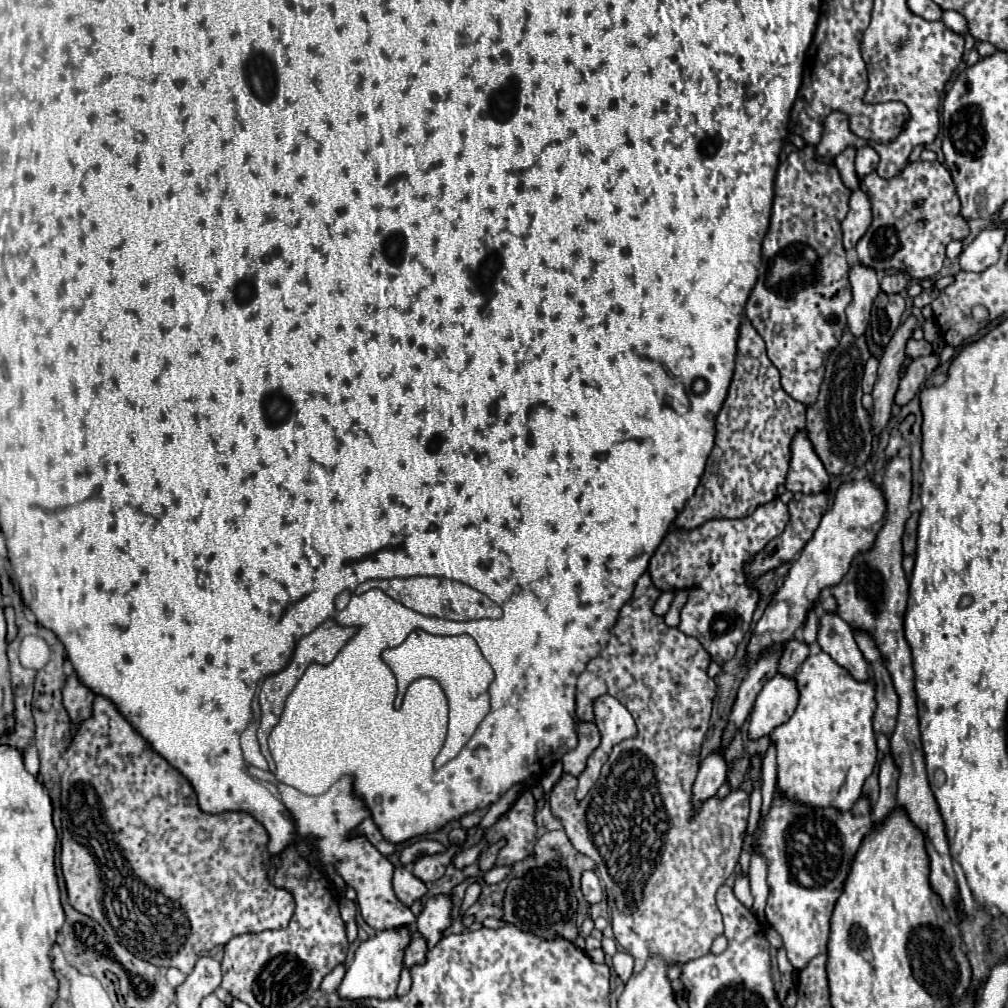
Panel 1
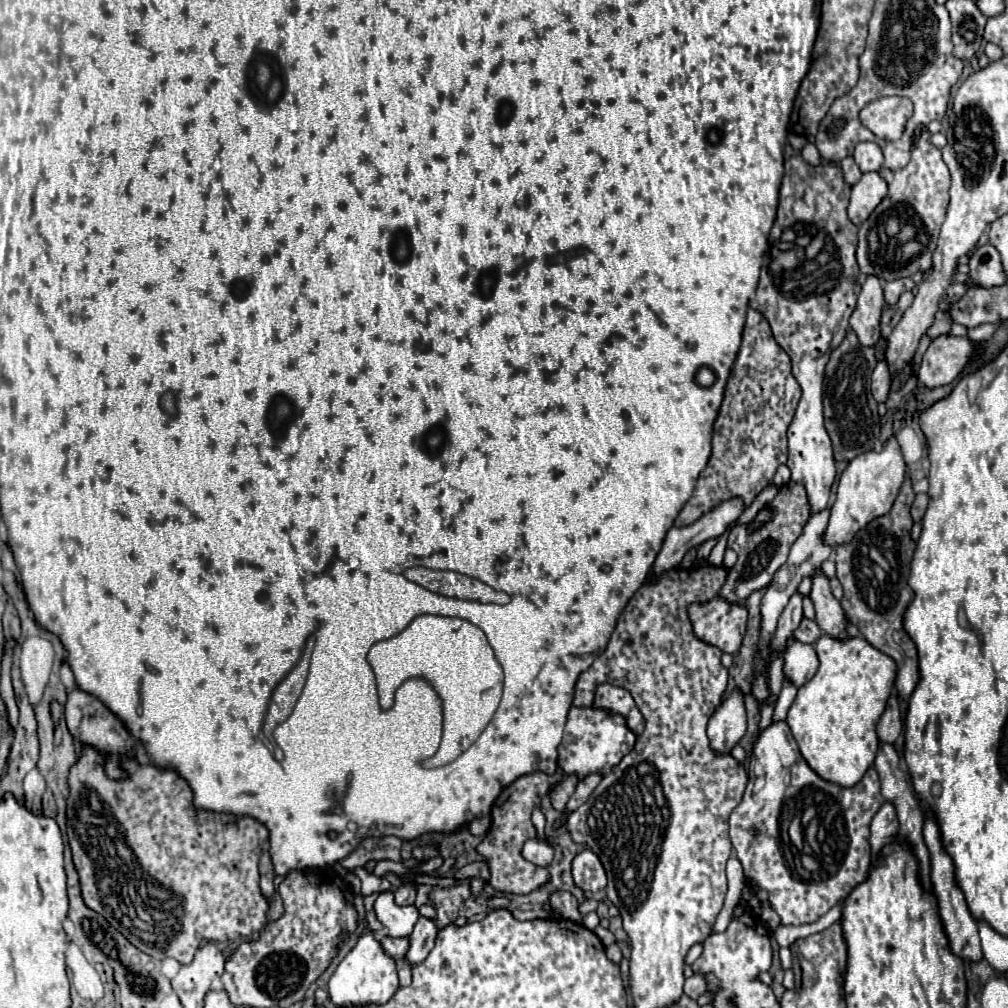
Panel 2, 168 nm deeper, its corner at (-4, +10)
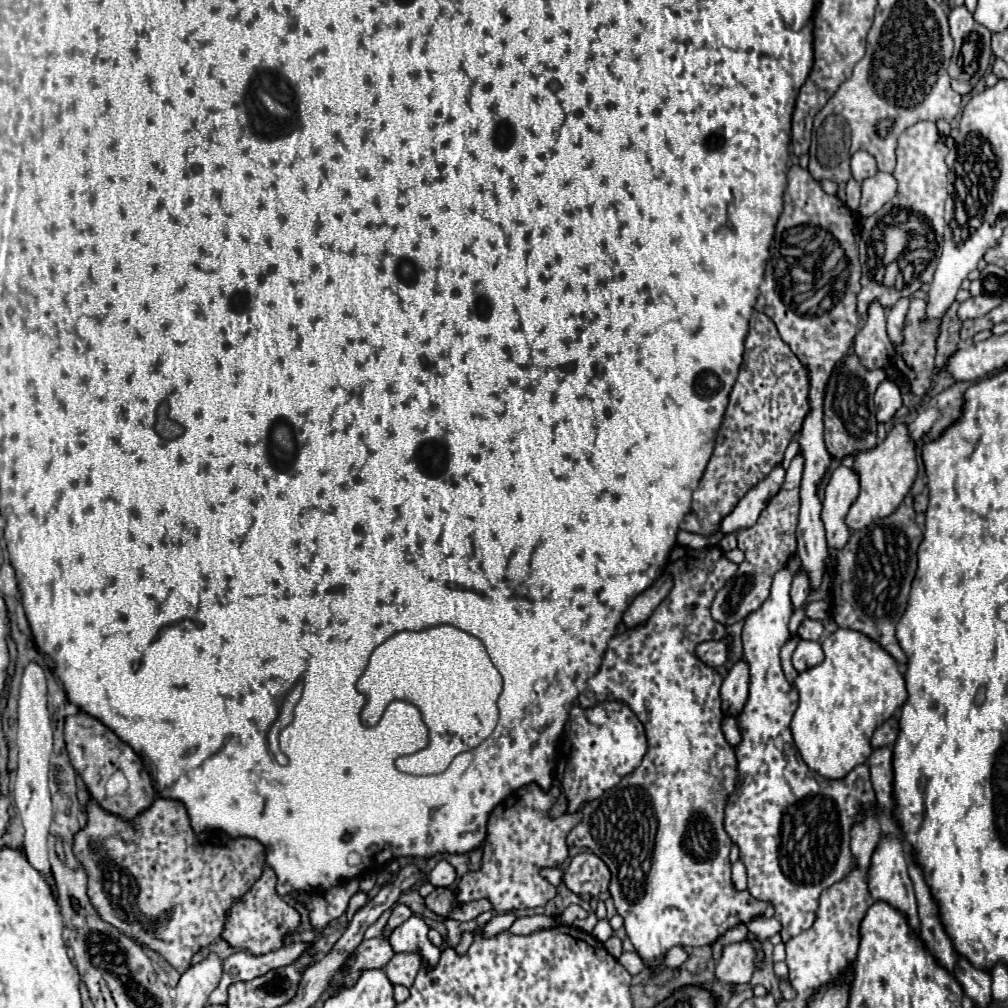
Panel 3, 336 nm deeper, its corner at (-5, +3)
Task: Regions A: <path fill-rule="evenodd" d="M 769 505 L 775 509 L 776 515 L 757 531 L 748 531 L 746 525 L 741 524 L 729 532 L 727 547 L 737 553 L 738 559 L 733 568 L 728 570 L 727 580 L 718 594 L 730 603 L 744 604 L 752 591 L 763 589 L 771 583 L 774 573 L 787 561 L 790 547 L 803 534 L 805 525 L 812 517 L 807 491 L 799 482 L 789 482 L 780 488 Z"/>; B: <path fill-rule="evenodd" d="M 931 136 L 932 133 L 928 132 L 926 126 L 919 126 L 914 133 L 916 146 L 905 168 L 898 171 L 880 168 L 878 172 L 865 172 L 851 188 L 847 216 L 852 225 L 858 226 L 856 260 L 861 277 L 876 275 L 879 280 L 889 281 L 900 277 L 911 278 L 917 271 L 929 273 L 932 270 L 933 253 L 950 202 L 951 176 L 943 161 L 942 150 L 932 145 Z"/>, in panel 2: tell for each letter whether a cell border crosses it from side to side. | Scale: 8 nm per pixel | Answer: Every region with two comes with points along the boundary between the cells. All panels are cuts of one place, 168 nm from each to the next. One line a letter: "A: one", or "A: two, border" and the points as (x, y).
A: one
B: two, border (878, 172), (886, 183), (887, 191), (860, 226)

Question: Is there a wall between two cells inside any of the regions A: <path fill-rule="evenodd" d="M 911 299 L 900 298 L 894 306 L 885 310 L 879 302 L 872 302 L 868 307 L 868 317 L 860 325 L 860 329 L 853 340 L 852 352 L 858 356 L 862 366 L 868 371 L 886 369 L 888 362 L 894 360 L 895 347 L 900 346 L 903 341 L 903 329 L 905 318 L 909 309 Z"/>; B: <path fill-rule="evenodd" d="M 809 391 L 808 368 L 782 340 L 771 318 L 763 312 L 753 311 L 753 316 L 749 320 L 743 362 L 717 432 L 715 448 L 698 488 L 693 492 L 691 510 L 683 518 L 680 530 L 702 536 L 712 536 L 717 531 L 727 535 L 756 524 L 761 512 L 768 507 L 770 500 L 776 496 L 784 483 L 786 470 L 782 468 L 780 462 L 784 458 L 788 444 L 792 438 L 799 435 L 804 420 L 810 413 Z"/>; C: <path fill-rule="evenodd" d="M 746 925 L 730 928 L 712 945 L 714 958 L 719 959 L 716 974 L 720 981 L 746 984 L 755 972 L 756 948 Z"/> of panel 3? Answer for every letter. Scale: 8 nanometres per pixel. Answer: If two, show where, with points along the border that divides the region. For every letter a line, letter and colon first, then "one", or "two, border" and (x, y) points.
A: two, border (886, 310), (884, 312), (886, 333), (889, 340), (895, 346)
B: two, border (779, 463), (758, 481), (721, 520), (719, 530)
C: two, border (749, 939), (741, 939), (726, 944), (721, 949), (720, 958)

